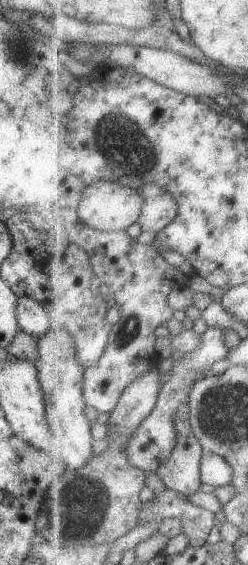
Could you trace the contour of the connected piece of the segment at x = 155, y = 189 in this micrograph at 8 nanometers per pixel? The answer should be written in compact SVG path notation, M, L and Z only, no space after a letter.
M149 183L141 191L145 197L145 211L139 224L144 231L159 233L177 221L179 201L171 191L157 183Z

